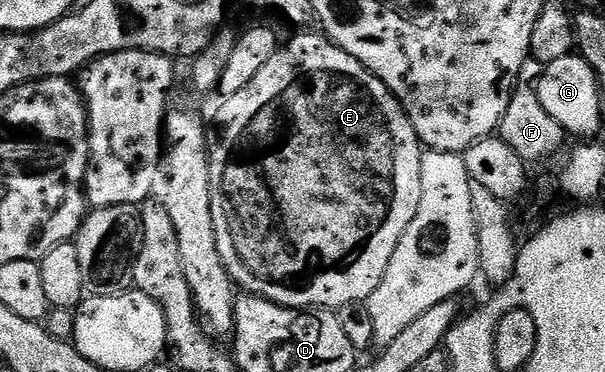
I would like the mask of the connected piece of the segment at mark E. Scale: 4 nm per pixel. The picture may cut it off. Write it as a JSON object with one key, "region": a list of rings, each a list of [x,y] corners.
{"region":[[[299,32],[296,33],[299,35],[292,42],[284,41],[279,49],[275,51],[275,55],[269,60],[269,64],[265,64],[265,68],[261,68],[261,72],[257,72],[257,76],[253,76],[253,80],[249,80],[249,84],[245,84],[245,88],[241,88],[241,92],[237,92],[233,96],[223,98],[220,101],[219,111],[215,114],[215,126],[219,131],[216,134],[214,131],[213,137],[209,142],[211,211],[213,212],[213,228],[217,232],[217,252],[221,252],[221,260],[227,266],[231,281],[235,283],[240,291],[248,294],[256,294],[265,300],[276,302],[278,306],[338,308],[345,304],[353,304],[354,302],[366,303],[367,297],[381,284],[382,277],[385,276],[385,270],[389,265],[389,260],[392,259],[393,252],[396,251],[402,234],[409,227],[415,215],[417,215],[417,206],[421,199],[421,160],[425,150],[419,141],[413,124],[409,120],[409,116],[404,112],[402,104],[400,104],[395,98],[395,95],[391,93],[391,89],[376,74],[370,74],[357,59],[349,56],[349,52],[345,52],[340,46],[336,46],[330,38],[324,36],[322,33],[319,33],[320,35],[307,33],[311,32]]]}

